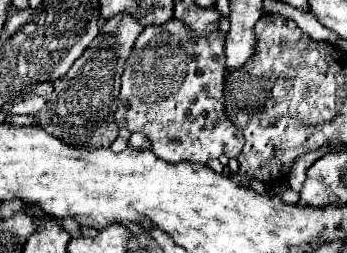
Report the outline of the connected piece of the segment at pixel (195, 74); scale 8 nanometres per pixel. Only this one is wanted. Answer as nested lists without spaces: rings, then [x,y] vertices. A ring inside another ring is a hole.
[[[176,17],[162,25],[148,25],[124,65],[122,73],[122,91],[116,109],[116,125],[126,127],[130,133],[140,131],[152,141],[152,151],[170,163],[208,163],[210,159],[218,159],[220,155],[238,157],[244,145],[242,129],[228,121],[224,113],[224,73],[226,73],[226,55],[224,55],[224,33],[218,29],[210,33],[210,37],[194,37],[190,27],[182,25]]]

